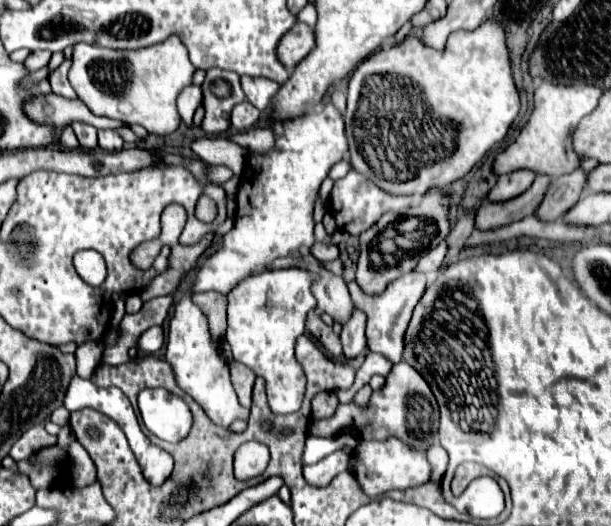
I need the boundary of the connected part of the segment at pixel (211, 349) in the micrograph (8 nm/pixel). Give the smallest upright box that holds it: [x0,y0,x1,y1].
[166,298,250,428]

